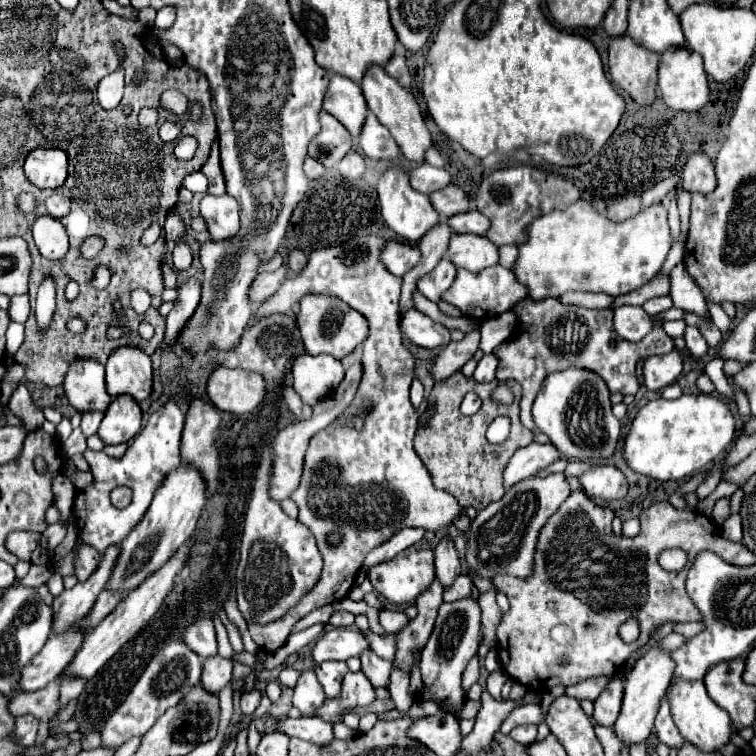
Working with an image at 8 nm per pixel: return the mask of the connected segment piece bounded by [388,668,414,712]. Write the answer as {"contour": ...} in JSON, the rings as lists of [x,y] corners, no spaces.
{"contour":[[[396,668],[392,670],[392,682],[390,682],[388,690],[392,694],[392,700],[394,700],[396,708],[402,710],[402,712],[406,712],[414,702],[414,698],[408,696],[408,680],[410,678],[406,678],[402,672],[396,672]]]}

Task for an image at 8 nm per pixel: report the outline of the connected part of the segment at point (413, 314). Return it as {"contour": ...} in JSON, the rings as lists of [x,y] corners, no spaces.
{"contour":[[[410,308],[406,316],[400,316],[400,332],[404,338],[422,348],[440,348],[450,342],[448,328],[438,322],[432,322],[416,308]]]}

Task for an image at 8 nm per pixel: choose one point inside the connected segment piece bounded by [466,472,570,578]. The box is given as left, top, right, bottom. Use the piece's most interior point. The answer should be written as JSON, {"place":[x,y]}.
{"place":[502,538]}

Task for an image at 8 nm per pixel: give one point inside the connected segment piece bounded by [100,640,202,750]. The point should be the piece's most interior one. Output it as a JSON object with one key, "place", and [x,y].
{"place":[175,670]}

